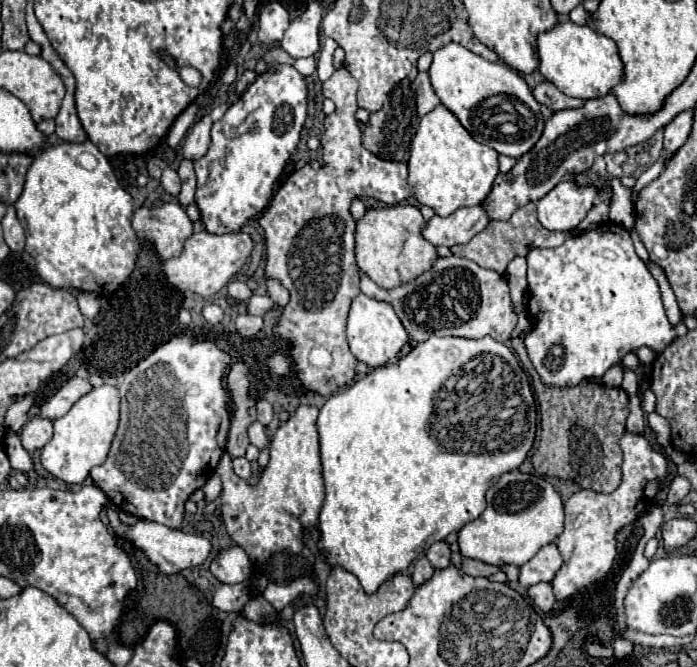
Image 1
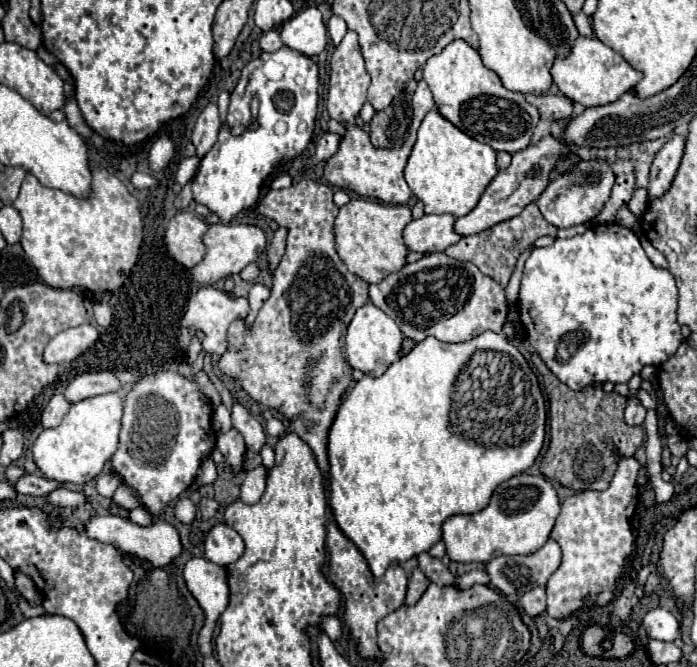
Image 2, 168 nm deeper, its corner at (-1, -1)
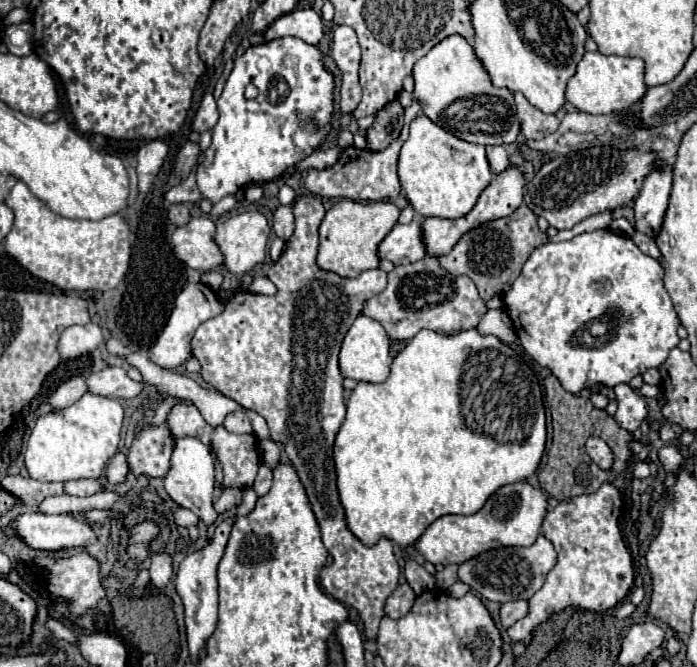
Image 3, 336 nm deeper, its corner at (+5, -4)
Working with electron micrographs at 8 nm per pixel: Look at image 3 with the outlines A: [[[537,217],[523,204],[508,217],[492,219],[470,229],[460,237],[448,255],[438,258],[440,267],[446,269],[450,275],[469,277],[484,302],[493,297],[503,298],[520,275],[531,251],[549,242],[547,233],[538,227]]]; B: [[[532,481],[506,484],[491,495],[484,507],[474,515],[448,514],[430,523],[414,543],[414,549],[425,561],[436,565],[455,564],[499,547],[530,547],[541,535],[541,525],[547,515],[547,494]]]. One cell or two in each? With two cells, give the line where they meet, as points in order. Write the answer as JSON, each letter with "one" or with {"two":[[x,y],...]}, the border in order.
{"A":"one","B":"one"}

